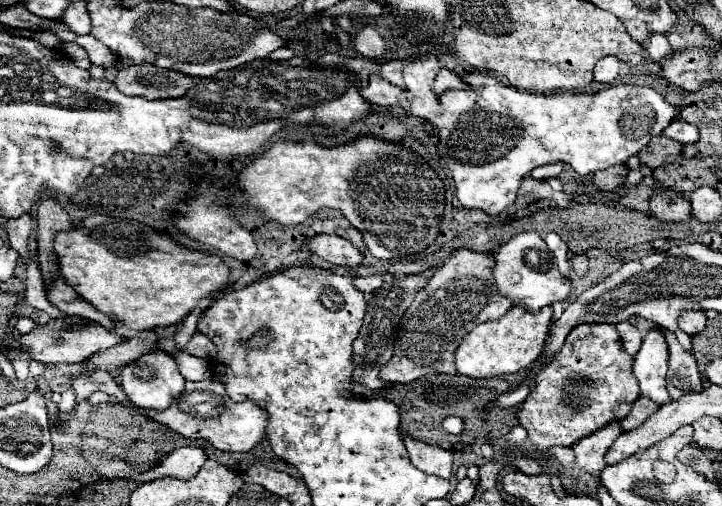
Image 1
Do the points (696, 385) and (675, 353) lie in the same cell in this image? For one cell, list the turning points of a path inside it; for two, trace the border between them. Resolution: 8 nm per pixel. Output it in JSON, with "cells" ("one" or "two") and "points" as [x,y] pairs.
{"cells":"one","points":[[693,366]]}

